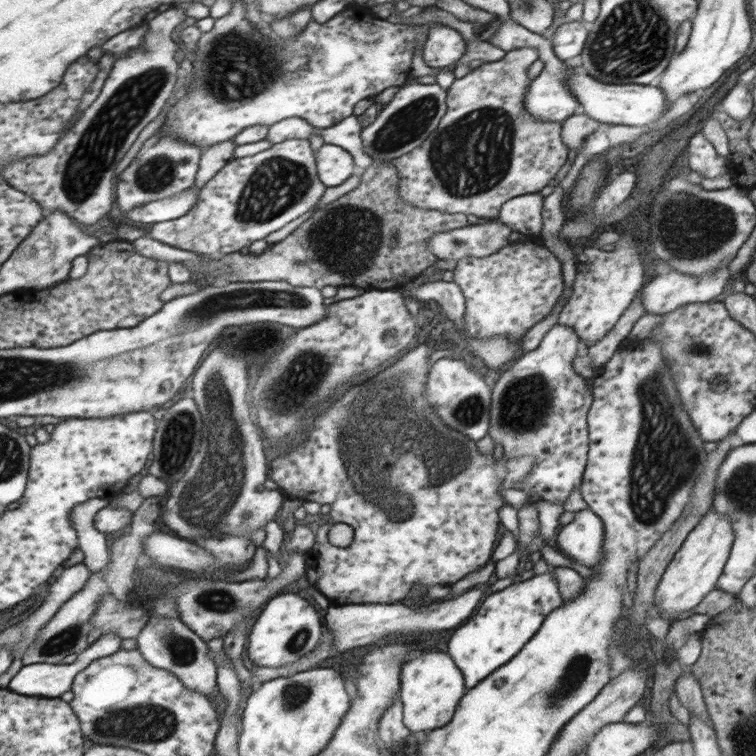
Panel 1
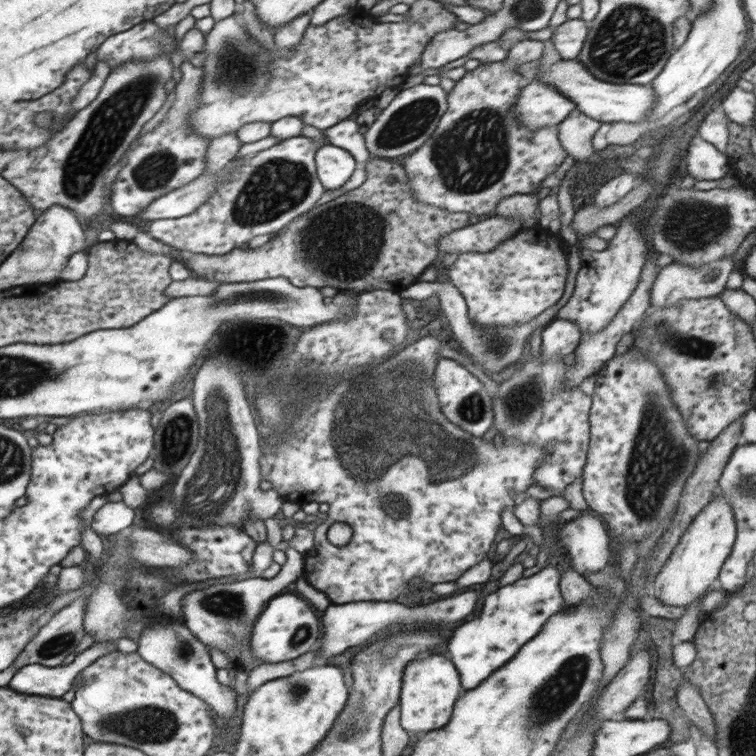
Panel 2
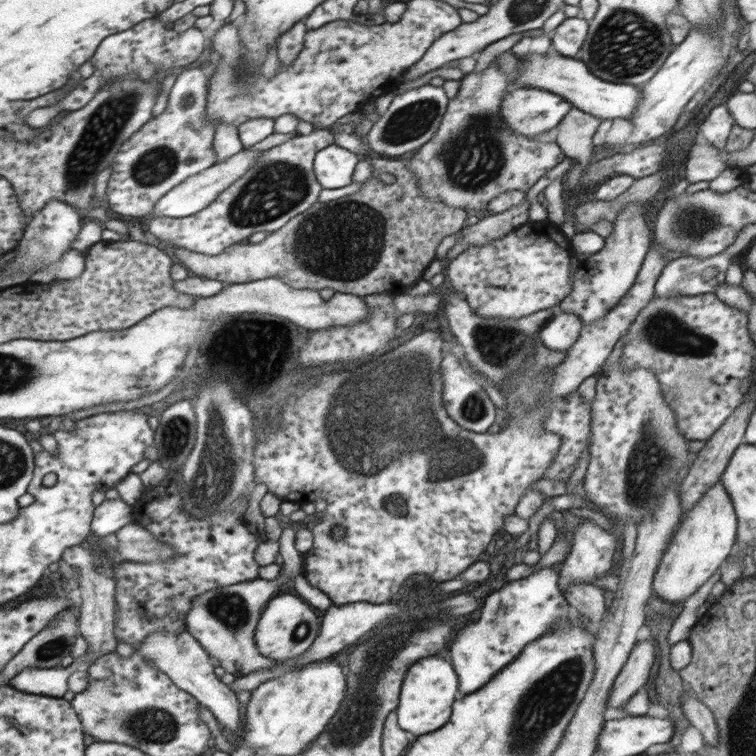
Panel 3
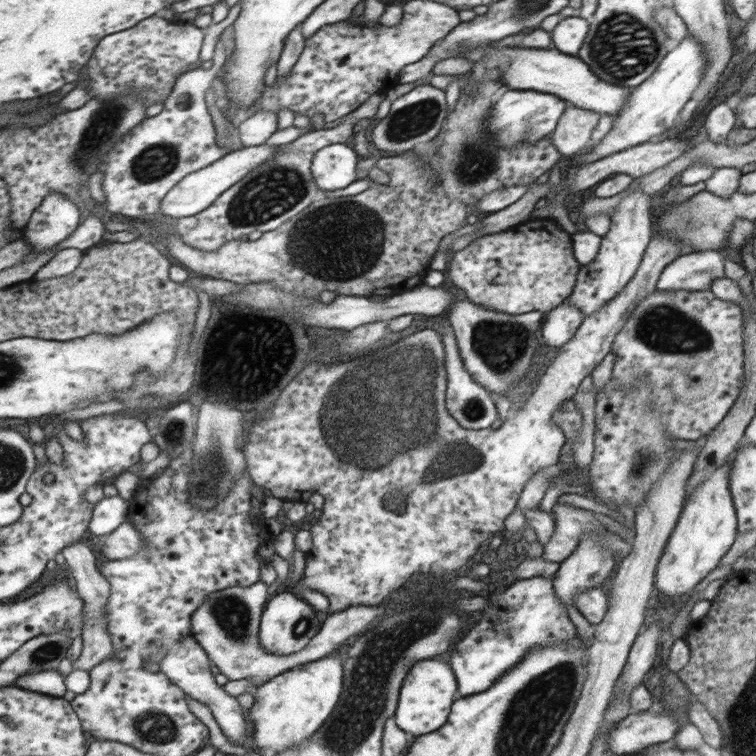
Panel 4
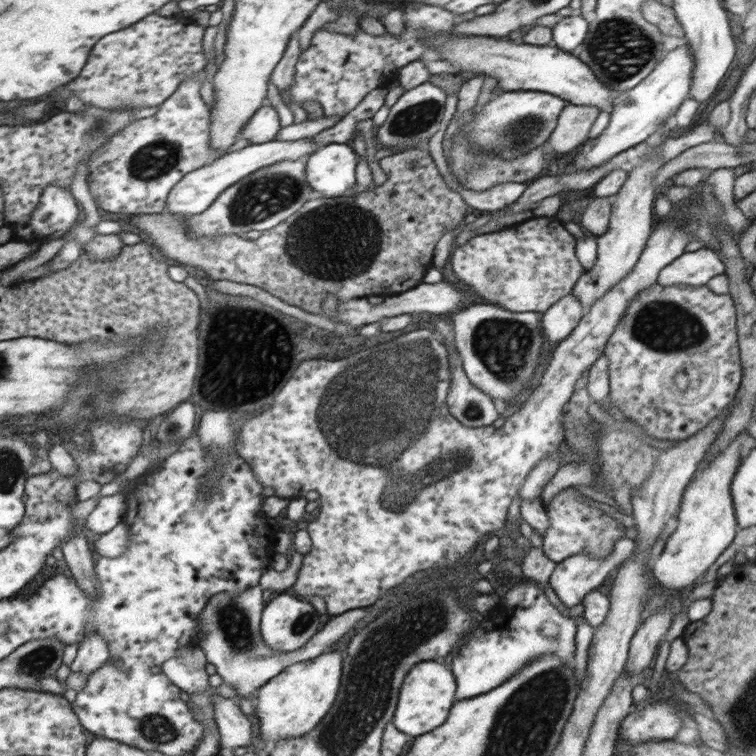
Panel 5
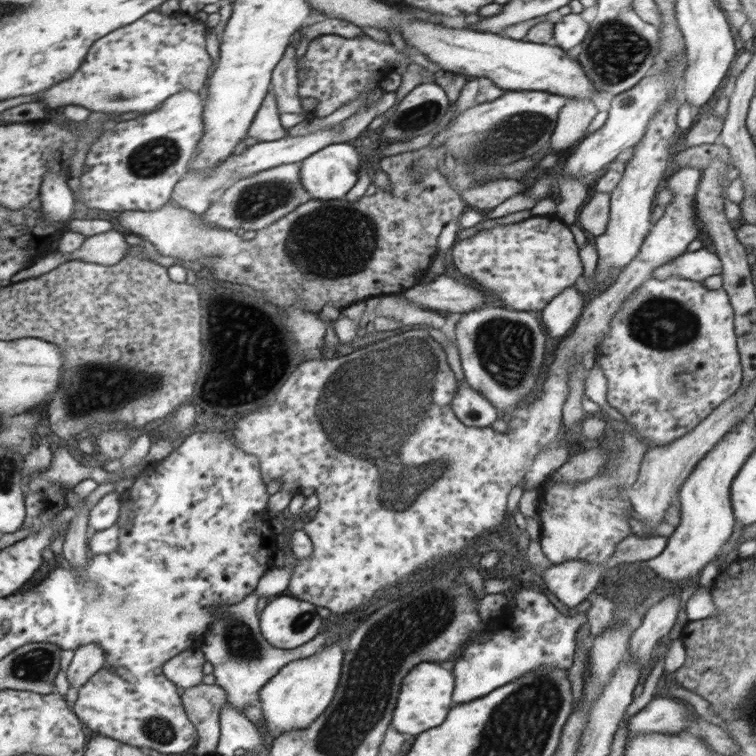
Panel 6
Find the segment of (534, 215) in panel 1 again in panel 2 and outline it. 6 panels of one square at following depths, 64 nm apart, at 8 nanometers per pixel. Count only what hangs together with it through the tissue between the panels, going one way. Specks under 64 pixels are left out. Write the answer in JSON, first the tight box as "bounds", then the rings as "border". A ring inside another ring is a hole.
{"bounds":[495,193,539,230],"border":[[[531,193],[510,195],[496,203],[495,214],[501,217],[520,217],[523,222],[521,230],[530,229],[539,224],[535,216],[539,202],[537,196],[532,196]]]}

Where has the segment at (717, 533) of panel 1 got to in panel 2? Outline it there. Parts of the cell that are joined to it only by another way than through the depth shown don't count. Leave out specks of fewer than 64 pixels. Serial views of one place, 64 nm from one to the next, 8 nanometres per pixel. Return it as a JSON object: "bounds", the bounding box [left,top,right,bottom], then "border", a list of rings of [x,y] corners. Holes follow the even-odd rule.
{"bounds":[651,492,736,608],"border":[[[716,492],[680,537],[675,550],[656,575],[651,593],[663,604],[686,608],[686,605],[704,595],[706,589],[718,579],[723,564],[733,550],[736,536],[732,507]]]}

